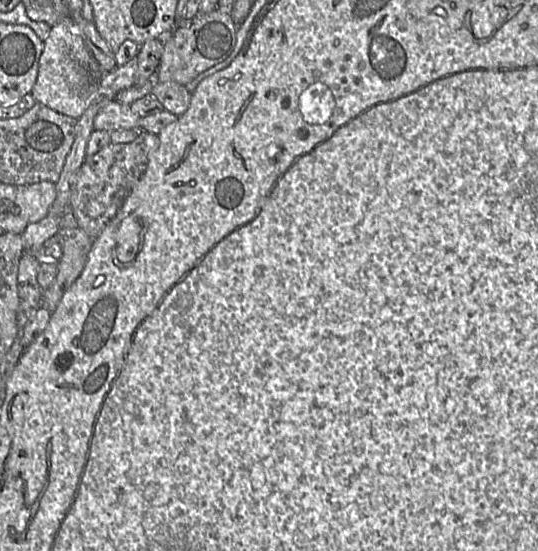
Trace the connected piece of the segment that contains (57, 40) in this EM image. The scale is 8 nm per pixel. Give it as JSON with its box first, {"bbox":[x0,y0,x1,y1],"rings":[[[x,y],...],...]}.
{"bbox":[30,16,105,120],"rings":[[[70,16],[53,25],[44,40],[37,79],[30,93],[37,103],[78,120],[94,99],[104,74],[105,71],[90,53]]]}

